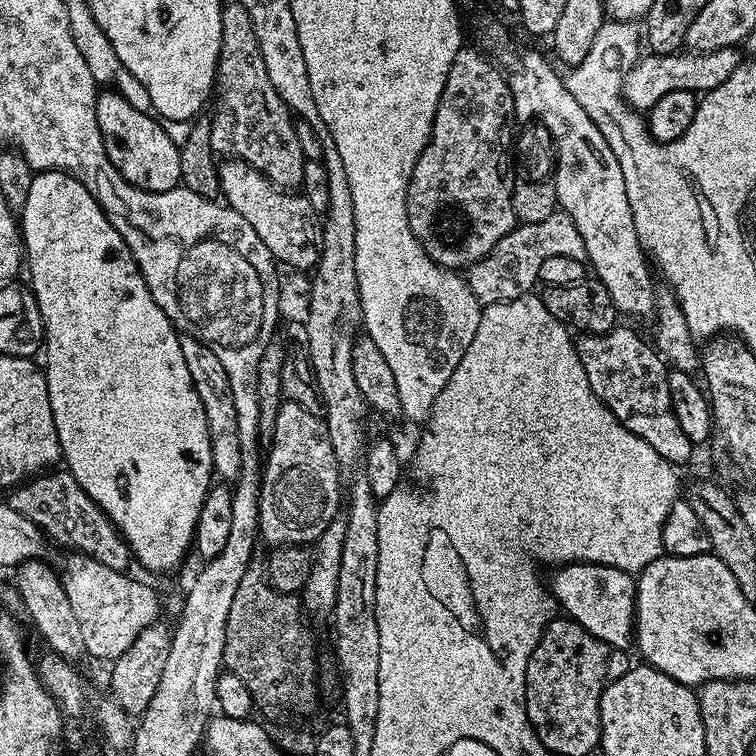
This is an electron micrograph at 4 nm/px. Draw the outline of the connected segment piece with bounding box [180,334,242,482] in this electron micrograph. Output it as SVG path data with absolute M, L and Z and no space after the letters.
M187 334L180 336L182 358L186 358L186 370L190 370L190 378L194 382L194 390L202 402L202 410L206 410L206 426L210 434L210 454L212 455L212 471L224 482L234 482L242 470L242 446L238 442L238 414L234 410L234 394L230 394L230 378L226 378L226 370L222 362L218 362L218 354L210 350L201 340L195 340Z

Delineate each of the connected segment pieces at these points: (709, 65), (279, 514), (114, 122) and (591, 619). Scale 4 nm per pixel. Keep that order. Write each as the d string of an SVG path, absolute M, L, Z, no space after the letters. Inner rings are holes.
M723 48L713 52L693 52L691 50L681 51L679 54L670 56L658 56L655 54L641 55L636 65L624 75L622 91L624 99L631 108L647 110L662 98L662 94L670 94L670 90L686 90L703 94L722 86L730 74L742 62L736 48Z
M285 400L281 404L276 421L272 427L270 437L272 449L267 449L266 459L262 464L262 479L260 482L260 536L268 546L283 546L295 544L297 546L312 546L330 526L330 522L337 519L342 508L342 492L340 496L340 476L342 469L334 458L334 446L330 444L328 427L316 412L306 410L292 400Z
M104 90L96 97L96 117L98 118L98 130L104 135L104 145L106 154L110 162L134 186L142 190L151 192L165 192L180 184L180 149L174 142L170 142L170 137L166 135L166 130L162 130L160 120L155 115L147 116L142 114L142 110L134 110L130 102L120 92L115 90Z
M566 564L550 576L550 591L563 615L581 624L594 638L612 648L631 649L636 622L636 580L633 573L605 564Z

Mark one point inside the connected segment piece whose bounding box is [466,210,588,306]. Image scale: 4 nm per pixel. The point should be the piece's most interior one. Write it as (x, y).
(510, 270)

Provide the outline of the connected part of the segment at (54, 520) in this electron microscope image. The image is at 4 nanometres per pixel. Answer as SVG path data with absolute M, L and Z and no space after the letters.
M67 470L49 471L37 475L27 482L11 489L10 503L18 514L30 518L38 527L44 529L44 535L49 541L57 540L65 544L65 549L82 552L94 557L98 562L117 570L127 569L130 553L127 544L119 530L112 525L112 520L98 505L78 486L78 482Z

